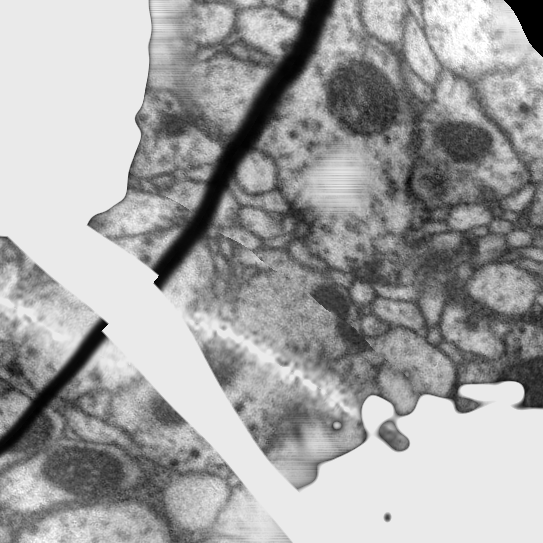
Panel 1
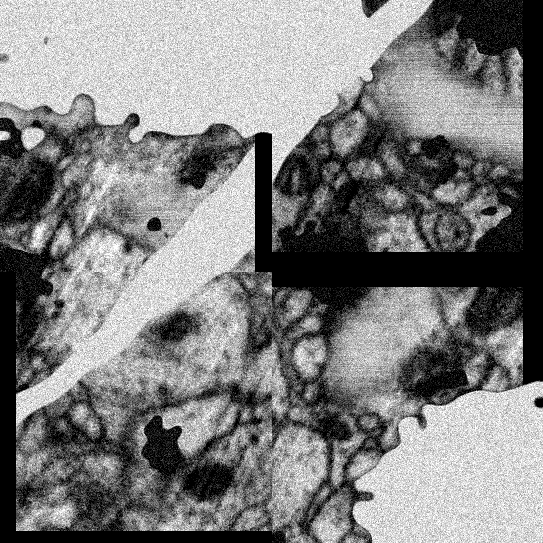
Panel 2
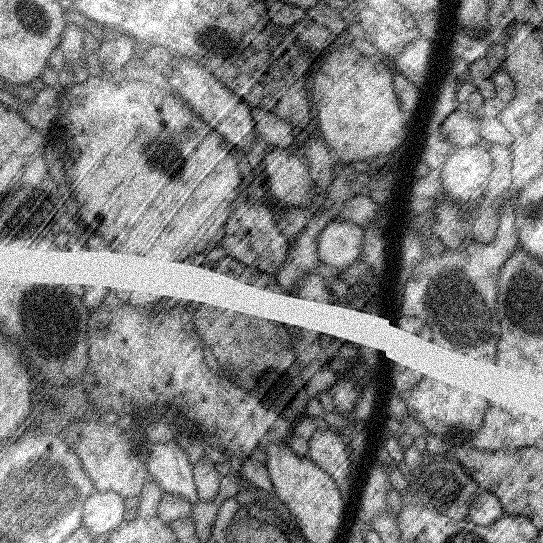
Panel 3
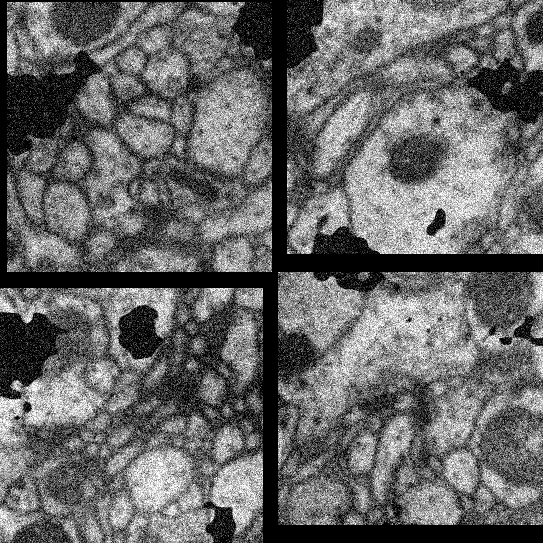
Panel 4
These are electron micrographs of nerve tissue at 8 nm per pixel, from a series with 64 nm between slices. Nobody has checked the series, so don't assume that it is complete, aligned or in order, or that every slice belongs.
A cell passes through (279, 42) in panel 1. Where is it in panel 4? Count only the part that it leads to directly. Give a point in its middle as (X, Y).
(166, 74)

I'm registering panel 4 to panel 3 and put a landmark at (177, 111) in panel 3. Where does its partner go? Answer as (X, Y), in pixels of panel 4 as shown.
(397, 115)

